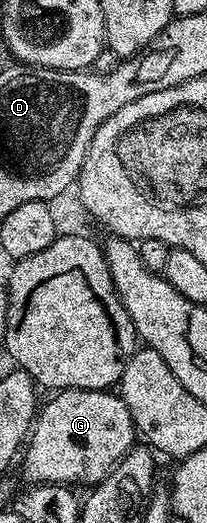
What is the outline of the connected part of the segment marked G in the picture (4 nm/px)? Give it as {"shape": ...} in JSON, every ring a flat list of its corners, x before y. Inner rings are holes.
{"shape":[[62,389,50,397,53,398,46,405,44,402,36,414,35,428,24,450,25,462,21,469,25,472,26,482,70,487,76,486,76,481,84,487,98,485,135,444,135,426,129,408,116,392,104,389]]}

